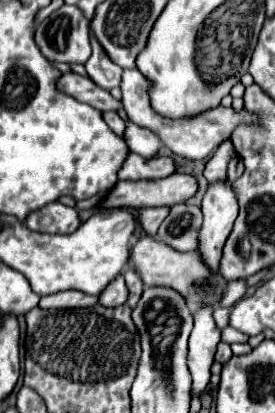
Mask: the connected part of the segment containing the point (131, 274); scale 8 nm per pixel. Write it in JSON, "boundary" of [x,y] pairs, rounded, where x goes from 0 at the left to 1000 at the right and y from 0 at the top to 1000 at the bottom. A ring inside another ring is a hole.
{"boundary":[[[465,649],[465,654],[451,659],[451,678],[465,683],[465,731],[458,731],[458,736],[465,736],[473,746],[487,746],[495,731],[509,726],[509,712],[516,712],[524,688],[516,688],[509,668],[502,668],[480,649]]]}

